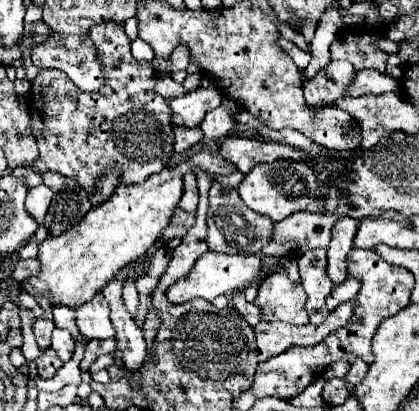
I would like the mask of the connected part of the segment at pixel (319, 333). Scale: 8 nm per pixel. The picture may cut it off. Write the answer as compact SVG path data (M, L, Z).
M349 301L347 305L341 305L335 309L335 313L329 313L329 317L321 325L291 325L291 323L265 323L253 327L255 333L255 347L259 361L267 361L269 357L275 357L289 349L291 345L303 345L311 347L321 343L331 331L339 329L341 323L345 325L351 319L351 309L355 307L355 301Z

